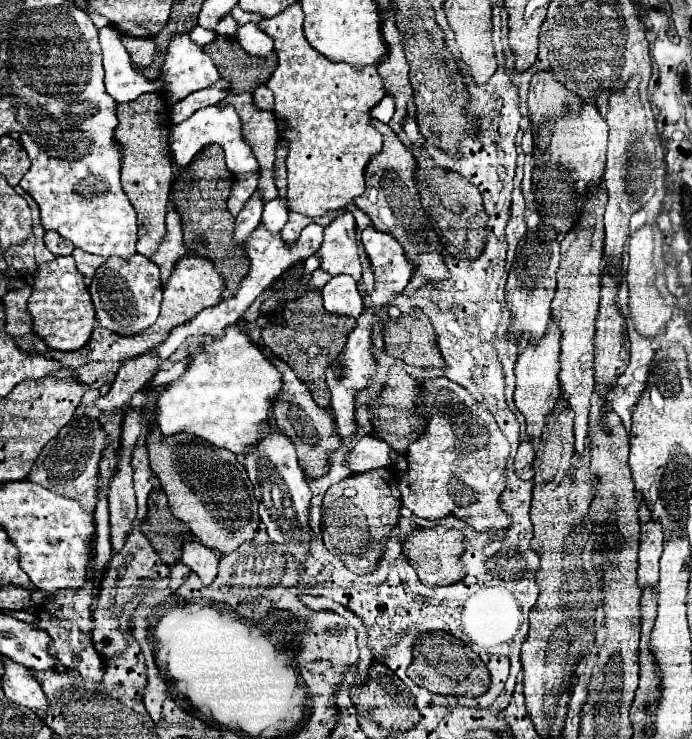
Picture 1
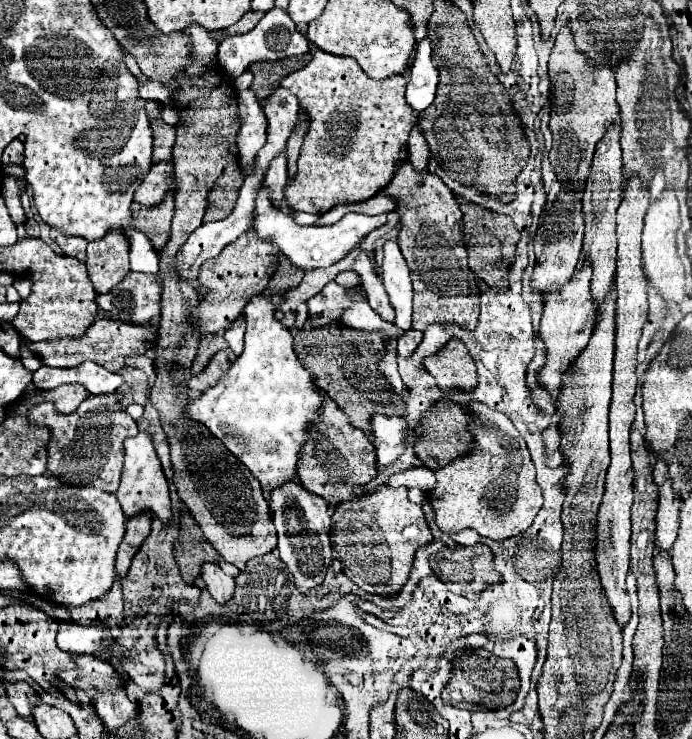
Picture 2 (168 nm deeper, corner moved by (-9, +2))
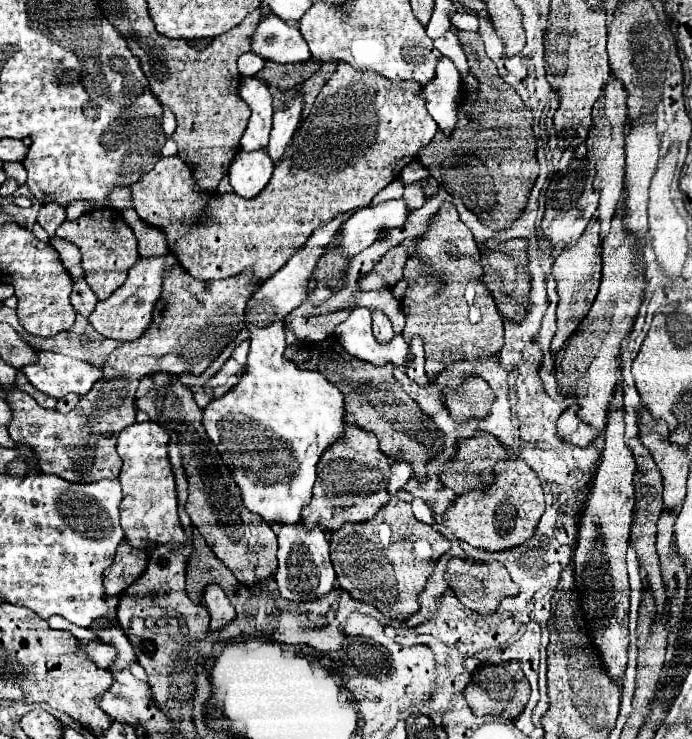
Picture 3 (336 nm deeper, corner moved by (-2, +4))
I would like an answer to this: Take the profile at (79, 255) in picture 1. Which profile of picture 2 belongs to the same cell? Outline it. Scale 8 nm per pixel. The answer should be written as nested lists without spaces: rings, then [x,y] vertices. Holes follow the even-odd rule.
[[[119,228],[107,230],[101,240],[91,240],[87,246],[87,272],[97,294],[111,292],[129,274],[129,240]]]

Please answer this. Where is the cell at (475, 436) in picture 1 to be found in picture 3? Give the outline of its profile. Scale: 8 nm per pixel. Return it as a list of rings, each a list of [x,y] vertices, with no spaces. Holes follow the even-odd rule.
[[[510,452],[506,460],[498,460],[494,468],[494,484],[484,490],[460,494],[444,512],[442,524],[452,530],[456,540],[492,552],[524,544],[526,538],[534,534],[542,512],[544,494],[536,472],[518,454]]]

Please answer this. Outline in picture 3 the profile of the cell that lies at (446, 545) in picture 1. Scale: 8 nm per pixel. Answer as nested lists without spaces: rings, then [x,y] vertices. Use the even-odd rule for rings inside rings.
[[[450,558],[446,568],[446,582],[452,590],[452,594],[470,610],[478,614],[490,614],[498,608],[498,602],[506,596],[516,596],[518,586],[510,580],[506,568],[500,562],[472,562],[462,558]]]

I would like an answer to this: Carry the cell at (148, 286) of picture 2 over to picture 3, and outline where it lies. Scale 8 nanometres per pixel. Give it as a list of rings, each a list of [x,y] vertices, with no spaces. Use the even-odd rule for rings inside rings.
[[[84,280],[74,282],[74,290],[72,290],[72,306],[76,308],[78,314],[82,316],[90,316],[94,306],[96,306],[96,296],[92,294],[90,286]]]

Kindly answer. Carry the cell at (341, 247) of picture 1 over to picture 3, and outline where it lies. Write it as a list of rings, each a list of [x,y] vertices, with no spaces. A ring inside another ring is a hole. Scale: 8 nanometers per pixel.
[[[380,310],[372,312],[372,330],[374,330],[374,336],[380,342],[388,342],[394,336],[394,330],[392,330],[392,324],[390,324],[388,316]]]

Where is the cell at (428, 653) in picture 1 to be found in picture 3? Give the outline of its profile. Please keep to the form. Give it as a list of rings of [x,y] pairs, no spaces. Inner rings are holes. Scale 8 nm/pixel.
[[[502,662],[502,664],[484,664],[478,666],[472,672],[470,684],[464,688],[464,700],[468,702],[470,710],[476,716],[486,716],[486,714],[494,714],[494,716],[504,716],[504,718],[518,718],[520,712],[524,710],[526,702],[528,702],[528,694],[530,694],[530,684],[522,672],[522,668],[518,666],[518,662]]]

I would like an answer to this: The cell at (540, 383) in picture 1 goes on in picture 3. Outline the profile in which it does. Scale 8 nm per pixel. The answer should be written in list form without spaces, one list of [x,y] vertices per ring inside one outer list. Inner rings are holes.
[[[590,222],[584,230],[584,234],[580,236],[580,240],[572,246],[568,246],[556,260],[552,266],[552,276],[558,284],[558,308],[556,308],[556,334],[552,338],[550,344],[550,352],[558,352],[564,342],[576,332],[578,324],[586,318],[586,312],[590,310],[596,292],[598,292],[598,284],[600,284],[600,272],[602,272],[602,260],[600,260],[600,238],[598,238],[598,222]]]

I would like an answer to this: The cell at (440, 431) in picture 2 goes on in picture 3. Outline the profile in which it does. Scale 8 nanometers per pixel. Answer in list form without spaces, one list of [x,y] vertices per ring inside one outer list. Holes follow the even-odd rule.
[[[478,430],[472,438],[456,440],[456,452],[446,462],[446,472],[440,474],[440,482],[456,494],[488,488],[494,482],[492,472],[500,458],[506,458],[504,446],[494,436]]]

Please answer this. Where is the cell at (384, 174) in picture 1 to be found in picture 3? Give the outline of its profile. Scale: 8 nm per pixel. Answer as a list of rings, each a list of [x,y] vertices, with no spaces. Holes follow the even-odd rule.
[[[444,202],[430,218],[428,230],[418,238],[416,254],[404,264],[408,288],[402,298],[402,312],[406,316],[402,336],[406,342],[410,342],[414,334],[422,336],[428,378],[434,378],[450,362],[494,356],[504,344],[502,316],[498,314],[490,292],[478,280],[482,276],[478,260],[480,248],[474,242],[472,232],[460,220],[456,206]]]

